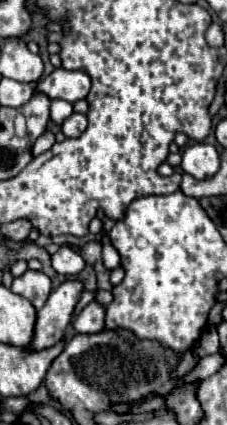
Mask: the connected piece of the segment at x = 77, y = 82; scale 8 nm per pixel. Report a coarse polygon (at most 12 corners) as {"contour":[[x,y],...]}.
{"contour":[[57,67],[37,85],[51,99],[85,99],[87,71]]}

